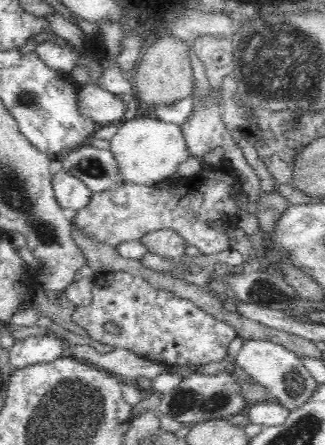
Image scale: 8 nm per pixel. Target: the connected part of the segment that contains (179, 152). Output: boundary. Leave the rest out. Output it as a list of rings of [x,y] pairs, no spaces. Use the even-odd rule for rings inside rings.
[[[138,116],[127,120],[109,140],[109,151],[117,164],[117,177],[123,184],[154,186],[170,180],[184,160],[188,160],[186,141],[181,125],[158,118]]]

